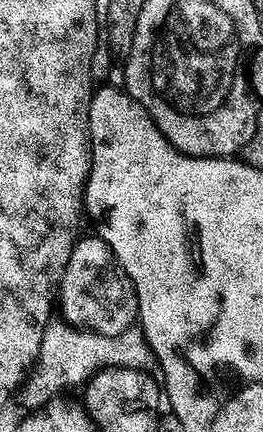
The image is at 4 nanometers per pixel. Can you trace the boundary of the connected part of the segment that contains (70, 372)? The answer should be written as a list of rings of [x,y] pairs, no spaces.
[[[52,322],[48,324],[41,338],[35,364],[24,380],[17,400],[20,400],[27,410],[41,408],[56,399],[62,393],[59,392],[62,388],[78,389],[88,376],[94,376],[101,368],[132,368],[138,372],[155,374],[159,372],[159,363],[151,347],[147,345],[143,332],[137,326],[127,328],[116,336],[106,336],[72,328],[66,322]]]

